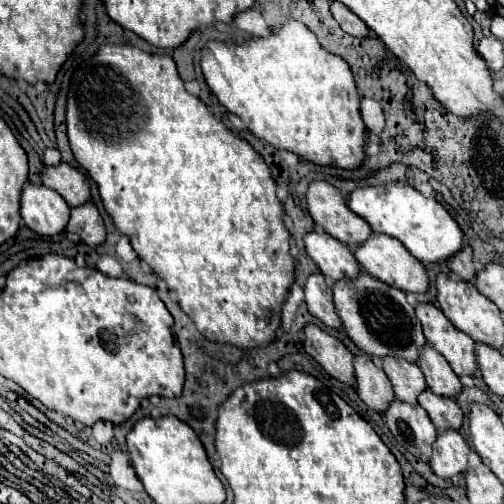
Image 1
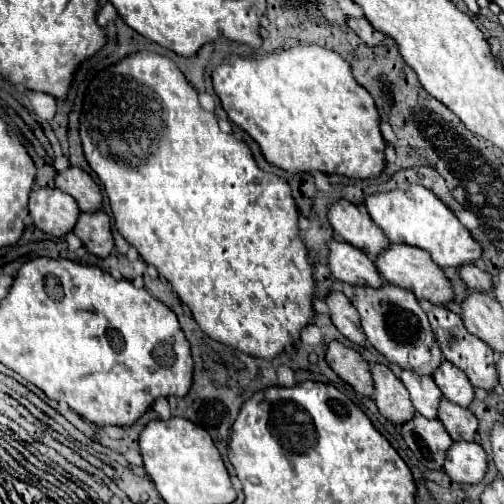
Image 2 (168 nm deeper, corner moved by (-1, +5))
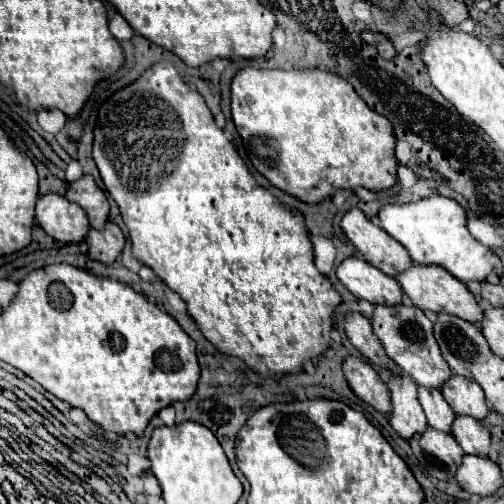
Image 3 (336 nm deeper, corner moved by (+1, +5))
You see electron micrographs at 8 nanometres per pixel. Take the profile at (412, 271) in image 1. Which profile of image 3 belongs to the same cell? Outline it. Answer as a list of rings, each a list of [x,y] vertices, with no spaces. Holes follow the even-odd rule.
[[[412,262],[412,266],[396,276],[398,284],[402,286],[404,294],[412,300],[412,304],[420,310],[432,310],[432,312],[448,312],[452,316],[458,316],[468,322],[480,322],[482,320],[482,308],[478,306],[476,298],[468,292],[468,288],[456,280],[448,270],[442,266],[424,266]]]

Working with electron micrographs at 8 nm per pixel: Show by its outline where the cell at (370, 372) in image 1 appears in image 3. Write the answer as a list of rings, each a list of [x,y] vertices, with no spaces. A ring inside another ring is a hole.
[[[390,376],[388,390],[390,390],[390,400],[392,400],[392,414],[390,414],[390,426],[402,436],[410,438],[416,432],[424,432],[428,428],[426,416],[420,408],[420,402],[416,398],[416,384],[410,376],[400,378],[400,382]]]

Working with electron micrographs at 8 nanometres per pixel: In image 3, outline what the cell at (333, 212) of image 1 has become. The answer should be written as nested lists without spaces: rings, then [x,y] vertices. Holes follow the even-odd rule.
[[[350,208],[344,212],[340,228],[354,244],[356,252],[384,274],[396,276],[412,264],[406,248],[386,234],[374,220],[366,218],[362,210]]]

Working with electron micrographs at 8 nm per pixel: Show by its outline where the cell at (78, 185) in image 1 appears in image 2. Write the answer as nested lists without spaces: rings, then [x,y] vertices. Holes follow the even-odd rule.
[[[72,166],[66,172],[58,172],[56,188],[70,194],[78,202],[82,212],[96,212],[98,208],[102,208],[100,186],[82,168]]]

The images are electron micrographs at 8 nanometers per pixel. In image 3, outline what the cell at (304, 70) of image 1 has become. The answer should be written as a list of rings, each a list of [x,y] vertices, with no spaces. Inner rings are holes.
[[[240,68],[230,82],[230,108],[238,134],[244,140],[246,152],[254,168],[266,176],[280,190],[300,198],[302,202],[322,202],[332,196],[334,190],[354,190],[358,186],[368,190],[386,190],[396,182],[396,156],[394,156],[394,132],[386,116],[376,114],[354,92],[352,84],[342,80],[336,72],[324,72],[320,68],[304,70],[260,70]]]

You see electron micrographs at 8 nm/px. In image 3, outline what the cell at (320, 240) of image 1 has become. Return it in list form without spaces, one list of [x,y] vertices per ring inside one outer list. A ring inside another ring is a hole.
[[[358,256],[342,260],[336,268],[336,276],[356,298],[390,306],[402,302],[404,292],[400,284]]]

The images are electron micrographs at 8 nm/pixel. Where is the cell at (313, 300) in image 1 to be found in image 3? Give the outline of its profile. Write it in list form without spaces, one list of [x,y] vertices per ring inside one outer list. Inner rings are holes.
[[[348,312],[344,314],[344,332],[348,336],[348,340],[362,352],[362,356],[366,356],[370,362],[392,370],[394,362],[386,356],[380,340],[376,340],[374,332],[372,332],[372,324],[368,318],[364,318],[358,312]]]

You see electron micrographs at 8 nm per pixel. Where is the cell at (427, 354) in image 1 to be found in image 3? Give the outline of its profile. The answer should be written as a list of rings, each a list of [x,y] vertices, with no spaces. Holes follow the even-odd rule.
[[[454,374],[442,386],[442,394],[456,414],[466,414],[476,420],[484,420],[484,416],[488,414],[484,392],[472,380],[466,380],[466,378]]]

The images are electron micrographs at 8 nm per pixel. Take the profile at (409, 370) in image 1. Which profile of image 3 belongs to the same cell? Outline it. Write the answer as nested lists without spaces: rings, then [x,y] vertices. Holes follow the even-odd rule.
[[[418,386],[418,400],[420,400],[420,406],[426,414],[428,426],[434,430],[450,432],[450,424],[454,422],[454,412],[448,406],[448,402],[444,400],[440,388]]]

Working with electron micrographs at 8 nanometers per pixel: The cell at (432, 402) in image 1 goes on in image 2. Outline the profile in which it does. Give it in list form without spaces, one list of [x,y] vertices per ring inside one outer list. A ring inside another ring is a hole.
[[[442,400],[438,414],[440,414],[440,422],[446,426],[454,442],[456,440],[474,442],[474,436],[478,432],[478,418],[472,414],[472,410],[460,408],[458,404]]]

